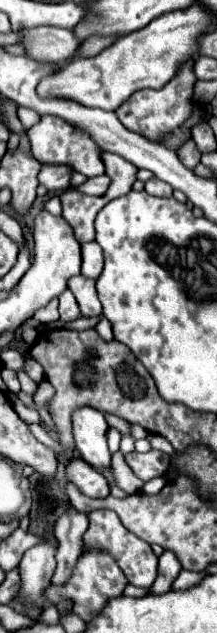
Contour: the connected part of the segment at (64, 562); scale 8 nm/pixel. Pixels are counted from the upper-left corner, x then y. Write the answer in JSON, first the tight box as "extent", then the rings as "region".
{"extent":[52,509,88,585],"region":[[[70,509],[66,515],[62,515],[62,519],[58,519],[54,535],[60,547],[56,551],[56,571],[52,577],[52,585],[64,585],[70,579],[72,569],[82,555],[82,535],[86,533],[86,529],[88,517],[80,511]]]}

